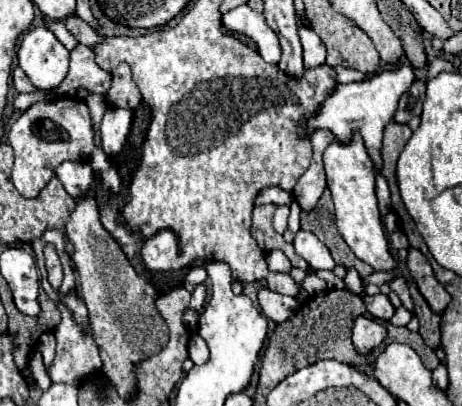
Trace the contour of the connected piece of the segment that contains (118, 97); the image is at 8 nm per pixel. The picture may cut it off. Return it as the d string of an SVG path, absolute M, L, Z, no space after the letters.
M120 63L114 73L112 73L112 85L106 93L106 103L110 107L122 107L122 109L138 109L142 101L142 95L132 79L130 73L130 65L128 63Z

